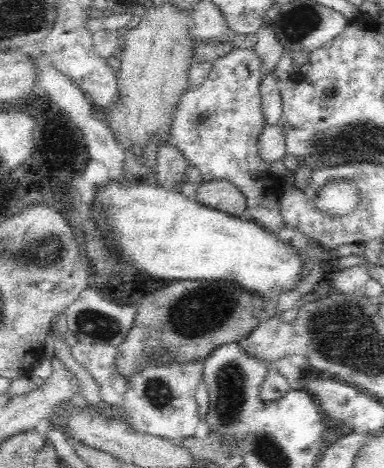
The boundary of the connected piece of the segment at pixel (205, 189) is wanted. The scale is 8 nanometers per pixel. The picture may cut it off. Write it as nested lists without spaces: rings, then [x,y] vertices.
[[[228,180],[202,183],[196,191],[195,200],[201,205],[236,217],[243,217],[246,208],[246,197]]]

